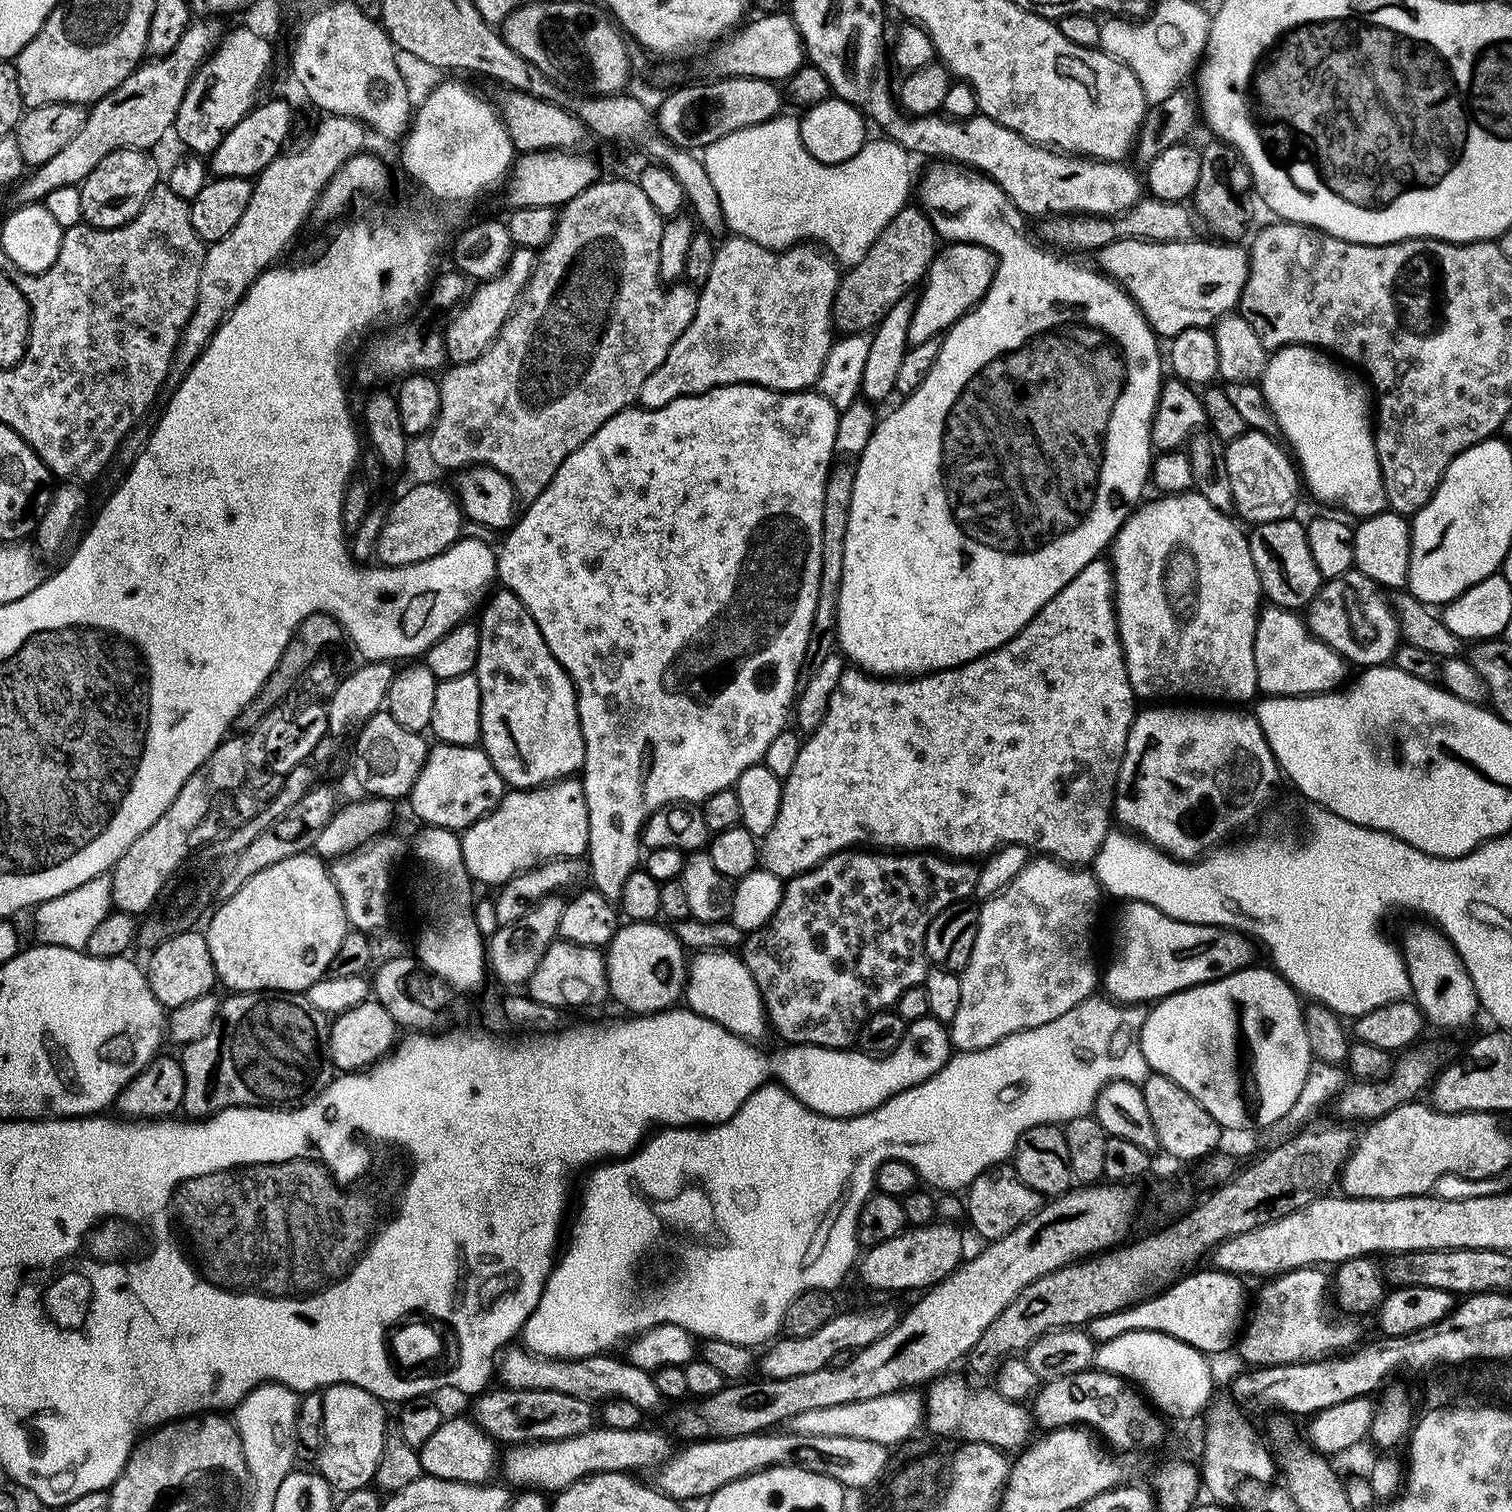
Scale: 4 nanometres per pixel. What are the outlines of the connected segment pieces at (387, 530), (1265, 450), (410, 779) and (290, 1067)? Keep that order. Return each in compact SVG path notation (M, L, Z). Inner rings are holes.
M416 484L406 489L387 509L376 542L375 559L389 568L426 562L461 539L463 524L466 524L466 517L460 511L459 500L449 489L447 492L440 484Z
M1249 430L1242 434L1242 438L1227 441L1224 449L1226 474L1230 474L1230 490L1235 511L1240 511L1241 521L1249 520L1249 525L1252 526L1287 520L1297 515L1296 495L1300 488L1302 492L1298 468L1290 459L1289 453L1283 447L1280 449L1276 443L1271 436Z
M381 710L372 715L364 725L360 726L355 736L356 753L352 756L352 772L356 775L356 780L360 783L361 790L364 791L361 793L382 800L403 801L408 793L412 791L414 782L426 762L430 747L429 741L424 741L422 738L424 736L419 731L412 731L399 725L387 710Z
M237 992L225 995L220 1001L216 1021L212 1023L210 1030L206 1030L206 1034L198 1042L183 1045L181 1052L184 1053L179 1053L178 1059L182 1066L182 1074L186 1078L183 1111L192 1118L207 1118L227 1108L291 1108L314 1099L334 1078L328 1045L329 1027L329 1017L325 1016L322 1010L318 1010L318 1006L310 1003L307 995L298 992Z

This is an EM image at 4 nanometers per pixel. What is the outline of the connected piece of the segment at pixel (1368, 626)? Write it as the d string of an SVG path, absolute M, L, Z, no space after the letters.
M1355 570L1321 583L1320 593L1306 609L1306 623L1310 632L1344 657L1349 665L1387 665L1402 643L1400 622L1392 610L1389 597L1380 585Z

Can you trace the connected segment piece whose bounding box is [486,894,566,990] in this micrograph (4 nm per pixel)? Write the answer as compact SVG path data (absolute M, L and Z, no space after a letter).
M563 895L548 896L542 902L535 904L518 922L499 925L496 933L490 936L486 944L486 964L496 975L500 984L505 984L508 990L512 990L515 984L527 985L528 979L534 974L538 962L542 962L542 954L552 945L552 941L558 936L558 922L562 918L562 910L566 903Z

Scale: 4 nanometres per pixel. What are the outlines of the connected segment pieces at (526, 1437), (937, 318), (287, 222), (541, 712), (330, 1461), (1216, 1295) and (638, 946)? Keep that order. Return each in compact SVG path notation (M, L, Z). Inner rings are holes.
M503 1386L495 1388L475 1397L470 1414L475 1423L497 1443L515 1446L564 1440L593 1427L596 1416L593 1405L587 1400L550 1390L518 1390Z
M945 243L924 274L922 287L919 289L920 297L915 297L908 326L909 345L927 342L935 336L943 337L954 322L962 319L988 293L997 263L991 250L980 244Z
M331 114L325 115L323 119L305 138L304 144L298 145L293 152L288 150L274 158L274 162L270 162L270 166L266 166L266 170L255 177L250 203L246 205L238 226L234 226L226 238L207 245L202 262L202 278L198 278L198 302L176 347L176 356L172 359L173 377L182 378L188 373L232 307L268 267L279 261L276 259L283 254L284 247L299 234L308 215L313 215L316 201L330 178L334 178L334 174L347 160L365 151L366 128L359 120Z
M499 591L487 597L478 619L480 645L474 675L480 687L479 743L509 789L543 788L546 784L575 777L584 767L584 739L576 705L576 685L554 658L550 646L546 646L526 606L522 606L514 593Z
M331 1384L323 1391L323 1446L316 1468L339 1493L367 1487L381 1460L388 1425L385 1403L356 1384Z
M1206 1268L1200 1272L1190 1272L1168 1287L1162 1294L1152 1298L1145 1297L1108 1315L1100 1315L1089 1320L1086 1331L1096 1344L1105 1344L1120 1334L1150 1330L1178 1338L1207 1356L1214 1356L1235 1345L1246 1318L1246 1296L1243 1281L1220 1269Z
M624 922L617 928L614 938L606 946L606 978L608 979L608 994L617 1000L632 1014L647 1014L664 1012L667 1008L677 1007L684 994L684 984L688 980L689 957L686 950L678 942L675 931L660 922Z

